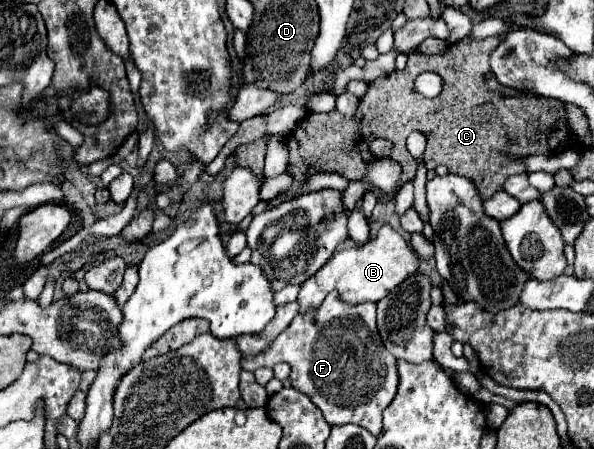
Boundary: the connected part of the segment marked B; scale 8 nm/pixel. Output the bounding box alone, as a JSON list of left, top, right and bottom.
[300,226,418,314]

